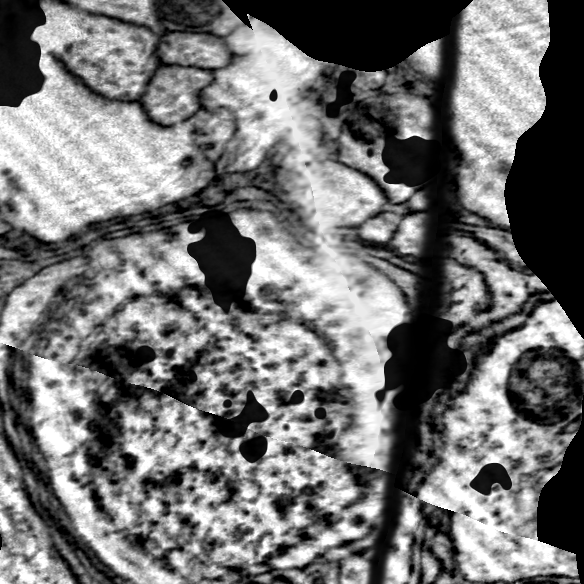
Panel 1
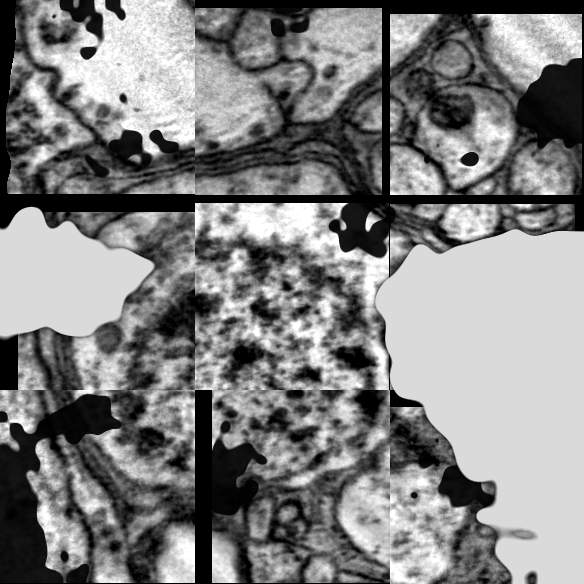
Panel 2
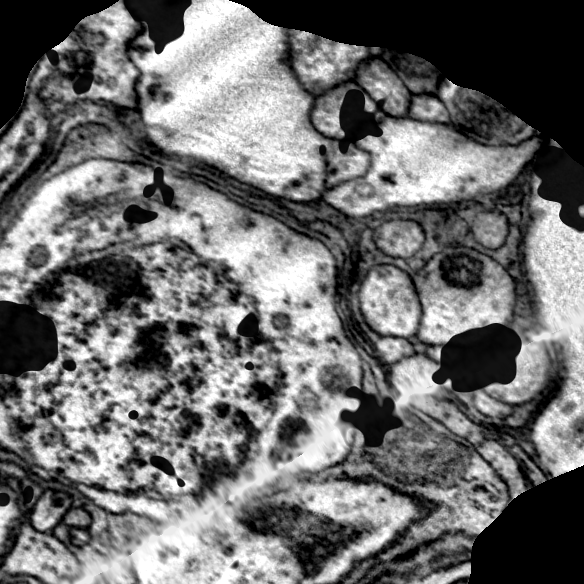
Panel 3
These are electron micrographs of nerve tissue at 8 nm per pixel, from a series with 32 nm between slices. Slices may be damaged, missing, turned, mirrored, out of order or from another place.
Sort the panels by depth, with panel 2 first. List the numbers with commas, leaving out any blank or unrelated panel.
2, 3, 1

